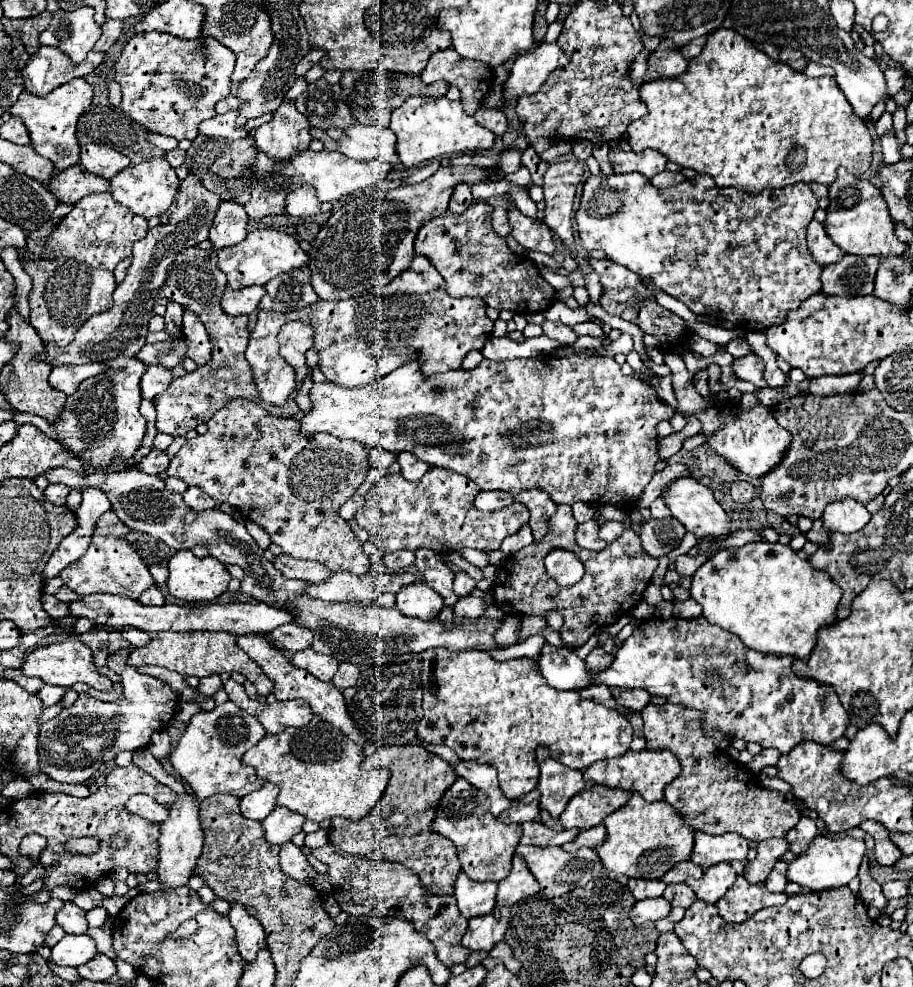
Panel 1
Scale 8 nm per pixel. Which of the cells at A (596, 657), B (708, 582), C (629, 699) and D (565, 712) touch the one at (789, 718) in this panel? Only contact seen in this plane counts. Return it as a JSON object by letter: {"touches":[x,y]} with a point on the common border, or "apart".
{"A":{"touches":[601,670]},"B":{"touches":[743,641]},"C":{"touches":[632,688]},"D":{"touches":[548,683]}}

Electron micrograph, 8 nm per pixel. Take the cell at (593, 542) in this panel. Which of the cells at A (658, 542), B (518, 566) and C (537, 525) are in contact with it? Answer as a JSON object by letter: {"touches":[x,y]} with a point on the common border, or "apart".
{"A":"apart","B":{"touches":[584,547]},"C":"apart"}

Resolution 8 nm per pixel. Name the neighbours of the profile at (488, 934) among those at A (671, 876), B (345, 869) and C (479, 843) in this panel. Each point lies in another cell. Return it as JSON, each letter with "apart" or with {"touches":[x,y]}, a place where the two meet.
{"A":"apart","B":{"touches":[463,936]},"C":"apart"}

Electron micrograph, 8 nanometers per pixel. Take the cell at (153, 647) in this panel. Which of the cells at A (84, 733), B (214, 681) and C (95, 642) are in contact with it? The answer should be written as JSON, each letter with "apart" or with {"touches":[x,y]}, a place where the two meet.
{"A":{"touches":[129,664]},"B":{"touches":[210,675]},"C":"apart"}

